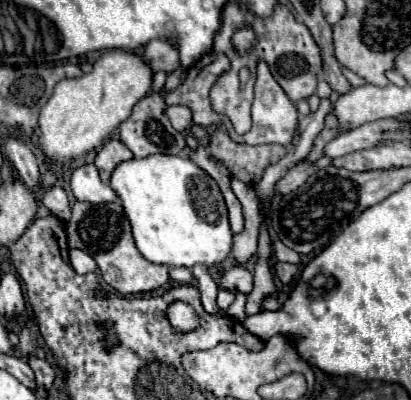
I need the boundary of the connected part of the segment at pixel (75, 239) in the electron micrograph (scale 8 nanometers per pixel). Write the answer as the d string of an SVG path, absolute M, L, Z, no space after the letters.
M76 201L72 207L72 219L66 227L66 235L68 235L68 245L72 249L80 249L88 253L96 261L104 281L122 295L148 293L170 281L166 265L154 265L146 261L136 249L130 223L128 223L128 217L120 201L102 203L102 205L90 205L90 203Z

